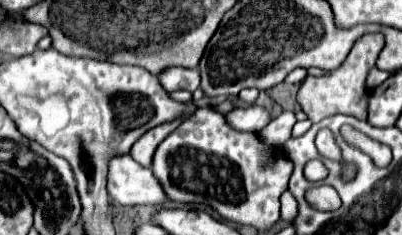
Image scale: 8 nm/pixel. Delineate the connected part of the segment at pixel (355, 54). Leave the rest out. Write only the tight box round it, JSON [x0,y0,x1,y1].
[297,32,383,122]

